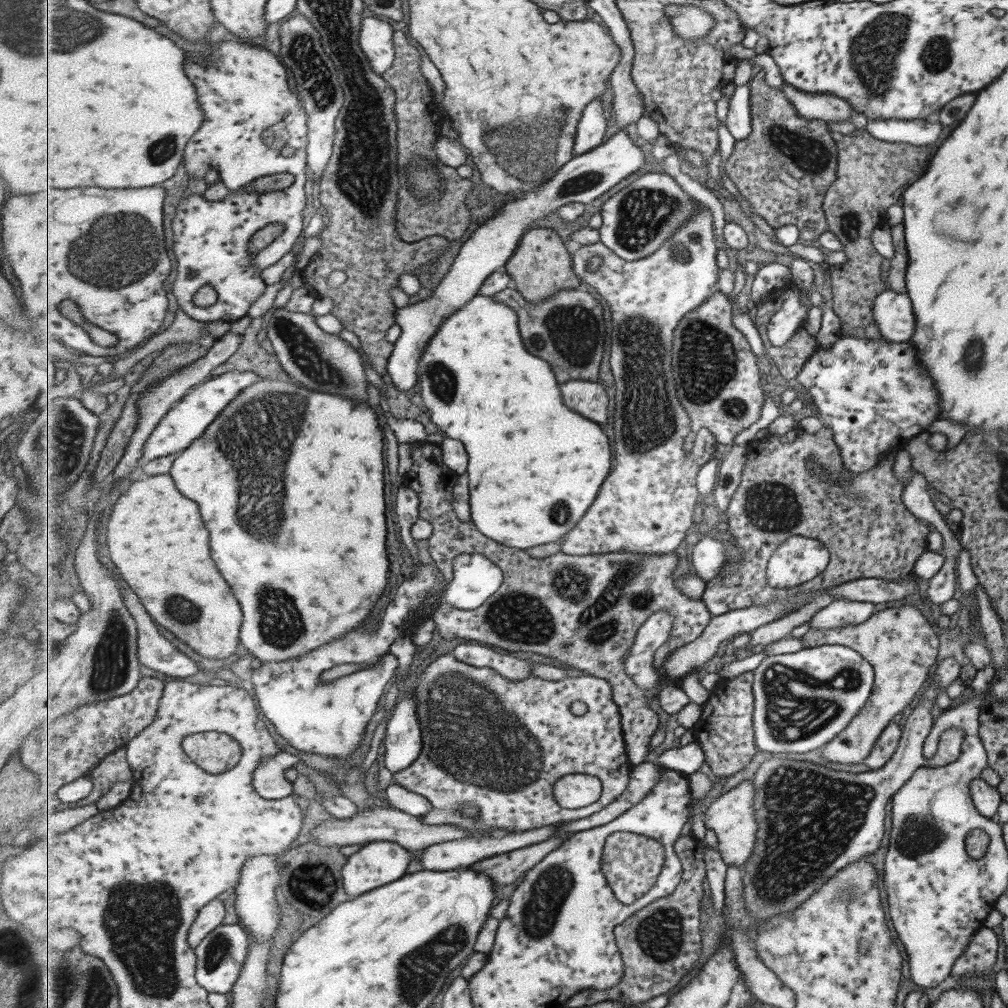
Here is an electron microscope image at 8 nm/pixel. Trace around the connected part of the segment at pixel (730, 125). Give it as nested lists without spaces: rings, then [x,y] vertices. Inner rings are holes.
[[[750,80],[739,85],[730,98],[730,111],[726,128],[736,141],[749,138],[752,133],[751,85]]]

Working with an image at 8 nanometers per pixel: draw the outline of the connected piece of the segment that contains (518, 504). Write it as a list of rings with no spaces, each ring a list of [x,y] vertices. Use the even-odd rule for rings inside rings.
[[[477,293],[477,296],[471,302],[467,302],[467,306],[461,307],[452,315],[449,315],[446,321],[442,322],[439,330],[433,335],[432,341],[428,342],[428,347],[420,360],[420,393],[428,410],[426,418],[430,424],[444,436],[460,440],[469,452],[469,466],[467,466],[467,472],[465,473],[469,476],[470,521],[485,536],[505,544],[505,546],[527,550],[527,548],[535,548],[535,546],[541,546],[541,544],[557,542],[557,540],[565,538],[579,524],[579,520],[595,504],[595,500],[599,496],[599,490],[601,490],[601,484],[607,480],[607,476],[613,468],[613,462],[611,462],[613,452],[611,452],[609,436],[603,432],[603,428],[597,422],[593,422],[589,418],[583,418],[577,412],[573,414],[573,410],[569,410],[569,406],[563,402],[559,382],[555,386],[555,374],[553,374],[549,362],[545,362],[543,358],[537,358],[531,352],[527,352],[523,342],[524,338],[520,331],[520,316],[517,311],[513,310],[511,306],[495,302],[491,296],[483,296],[483,294]]]

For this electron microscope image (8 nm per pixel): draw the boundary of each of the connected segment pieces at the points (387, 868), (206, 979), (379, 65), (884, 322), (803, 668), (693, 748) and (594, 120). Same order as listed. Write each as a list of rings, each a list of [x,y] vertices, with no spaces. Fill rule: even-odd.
[[[377,841],[366,843],[365,846],[345,865],[345,890],[349,890],[351,896],[361,896],[376,888],[390,885],[405,877],[412,866],[413,854],[407,848],[400,846],[398,842]]]
[[[234,923],[221,925],[210,932],[196,949],[197,968],[196,977],[201,986],[204,986],[210,993],[227,994],[232,992],[244,968],[247,954],[249,954],[250,936],[245,929]]]
[[[366,17],[362,21],[360,45],[377,74],[388,72],[396,60],[394,35],[393,26],[379,18]]]
[[[886,289],[877,293],[872,317],[882,340],[905,342],[913,334],[914,316],[906,293]]]
[[[819,645],[771,655],[755,670],[754,726],[761,752],[809,752],[829,743],[866,704],[874,681],[871,665],[851,648]]]
[[[693,741],[686,746],[678,746],[678,748],[671,748],[662,752],[657,761],[667,769],[691,775],[697,770],[701,770],[701,766],[706,762],[706,755],[700,744]]]
[[[601,99],[592,100],[584,110],[582,119],[578,124],[579,129],[574,147],[575,156],[591,152],[603,144],[607,134],[607,116]]]

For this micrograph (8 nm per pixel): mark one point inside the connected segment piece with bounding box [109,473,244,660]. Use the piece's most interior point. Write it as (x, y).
(157, 538)

